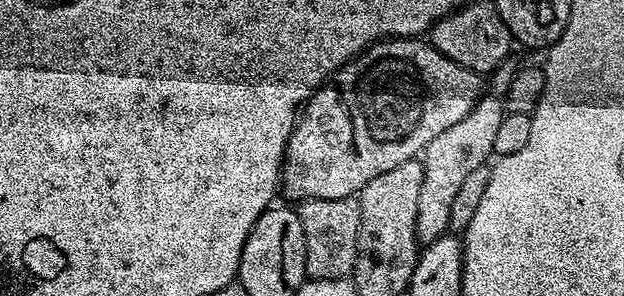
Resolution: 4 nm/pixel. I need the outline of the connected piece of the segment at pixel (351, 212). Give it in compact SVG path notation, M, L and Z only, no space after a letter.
M356 196L299 201L302 234L306 238L306 277L309 280L342 280L351 277L358 254L360 202Z

